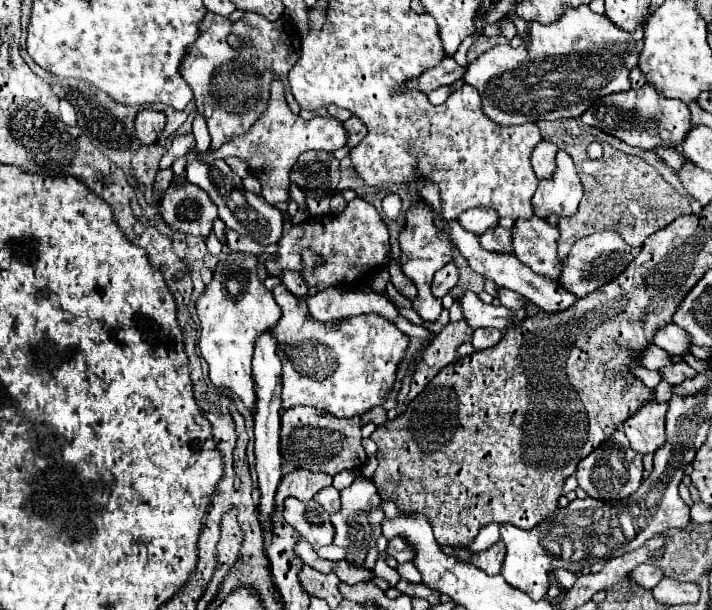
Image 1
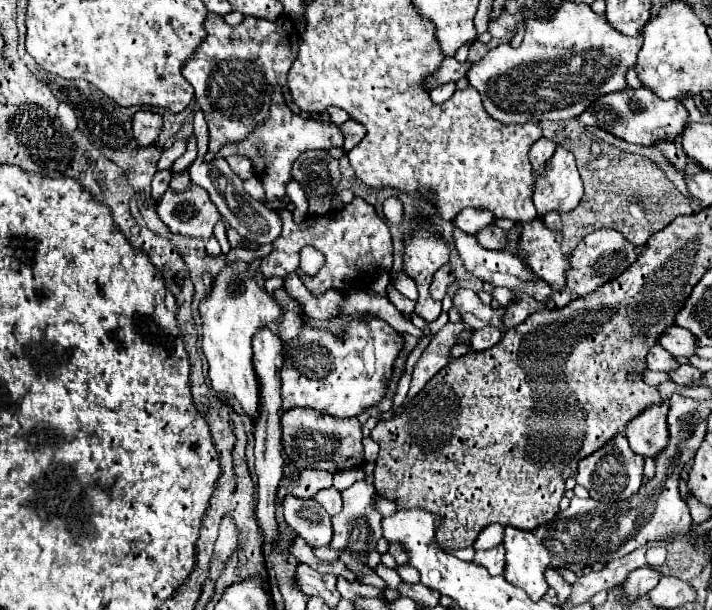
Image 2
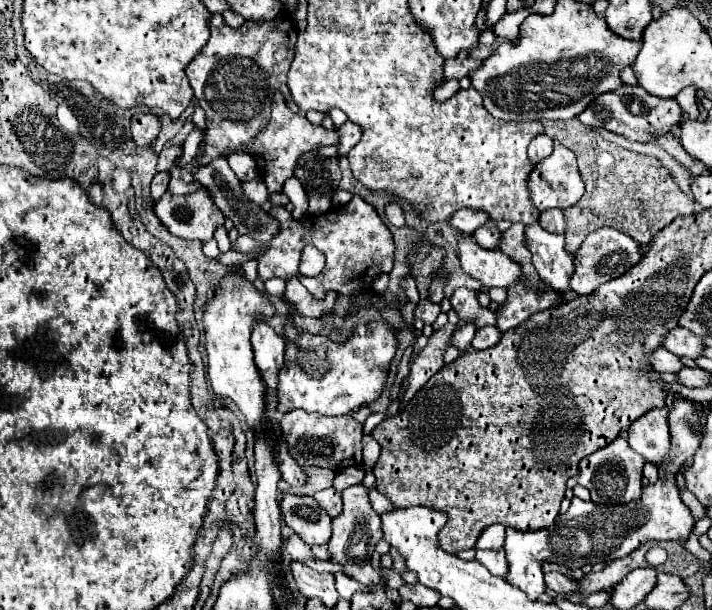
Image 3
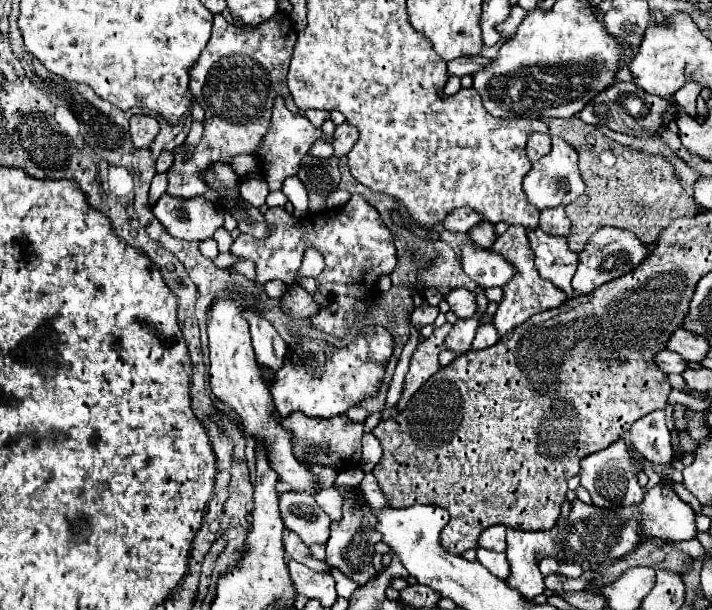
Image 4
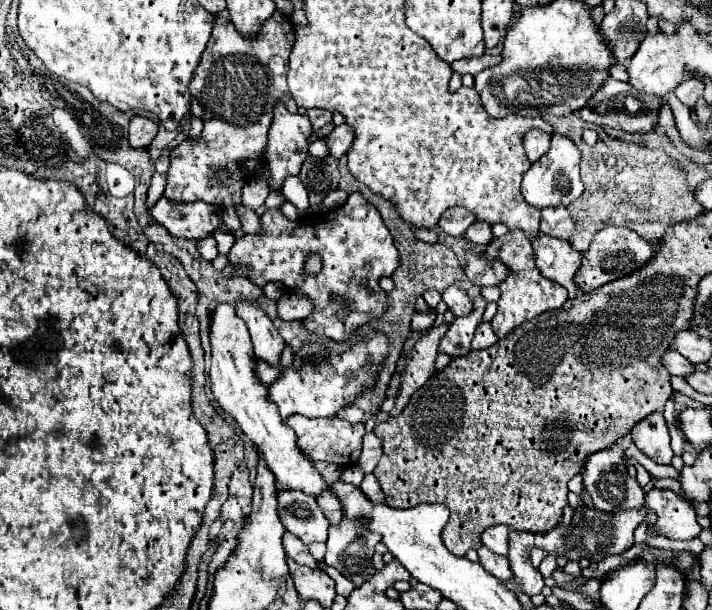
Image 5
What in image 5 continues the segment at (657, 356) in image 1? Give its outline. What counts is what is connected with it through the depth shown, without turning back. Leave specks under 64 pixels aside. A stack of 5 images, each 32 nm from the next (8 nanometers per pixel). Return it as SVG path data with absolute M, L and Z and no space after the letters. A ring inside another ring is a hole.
M672 350L664 352L662 358L660 358L660 362L662 362L662 366L664 366L670 374L676 374L676 376L682 376L682 378L684 378L688 372L694 372L694 366L688 364L688 360L684 360L684 356L680 356L678 352L672 352Z

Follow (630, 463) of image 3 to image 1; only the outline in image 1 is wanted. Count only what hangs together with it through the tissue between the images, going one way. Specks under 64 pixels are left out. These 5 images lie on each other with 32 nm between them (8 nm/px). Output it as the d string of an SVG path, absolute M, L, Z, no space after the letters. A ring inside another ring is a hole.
M616 430L592 454L588 454L584 460L580 460L578 470L576 470L576 478L578 478L580 488L588 496L598 498L598 500L620 500L620 498L626 498L638 490L638 486L642 482L642 472L644 472L644 468L642 468L640 452L632 450L624 432Z

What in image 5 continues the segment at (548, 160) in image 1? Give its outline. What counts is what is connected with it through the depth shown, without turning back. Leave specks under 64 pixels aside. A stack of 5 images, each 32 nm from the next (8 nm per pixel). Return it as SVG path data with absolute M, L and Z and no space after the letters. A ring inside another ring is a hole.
M528 130L524 136L524 148L526 148L528 160L536 162L550 148L550 134L540 132L540 130Z

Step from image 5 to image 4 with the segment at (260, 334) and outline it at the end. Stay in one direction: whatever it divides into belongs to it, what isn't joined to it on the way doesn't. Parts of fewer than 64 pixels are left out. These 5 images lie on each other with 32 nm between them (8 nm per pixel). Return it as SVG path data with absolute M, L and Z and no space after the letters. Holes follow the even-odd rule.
M252 316L250 332L252 332L252 346L256 352L258 366L274 370L274 372L280 370L284 364L284 354L286 354L288 346L278 336L274 326L262 316Z

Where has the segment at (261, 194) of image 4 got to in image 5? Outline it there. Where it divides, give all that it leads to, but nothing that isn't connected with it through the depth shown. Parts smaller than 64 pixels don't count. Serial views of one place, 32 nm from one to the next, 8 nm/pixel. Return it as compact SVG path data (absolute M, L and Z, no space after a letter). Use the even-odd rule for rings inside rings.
M256 178L256 180L250 180L248 184L244 184L244 188L242 188L242 200L250 208L260 208L264 204L268 192L270 192L268 182L262 180L262 178Z

